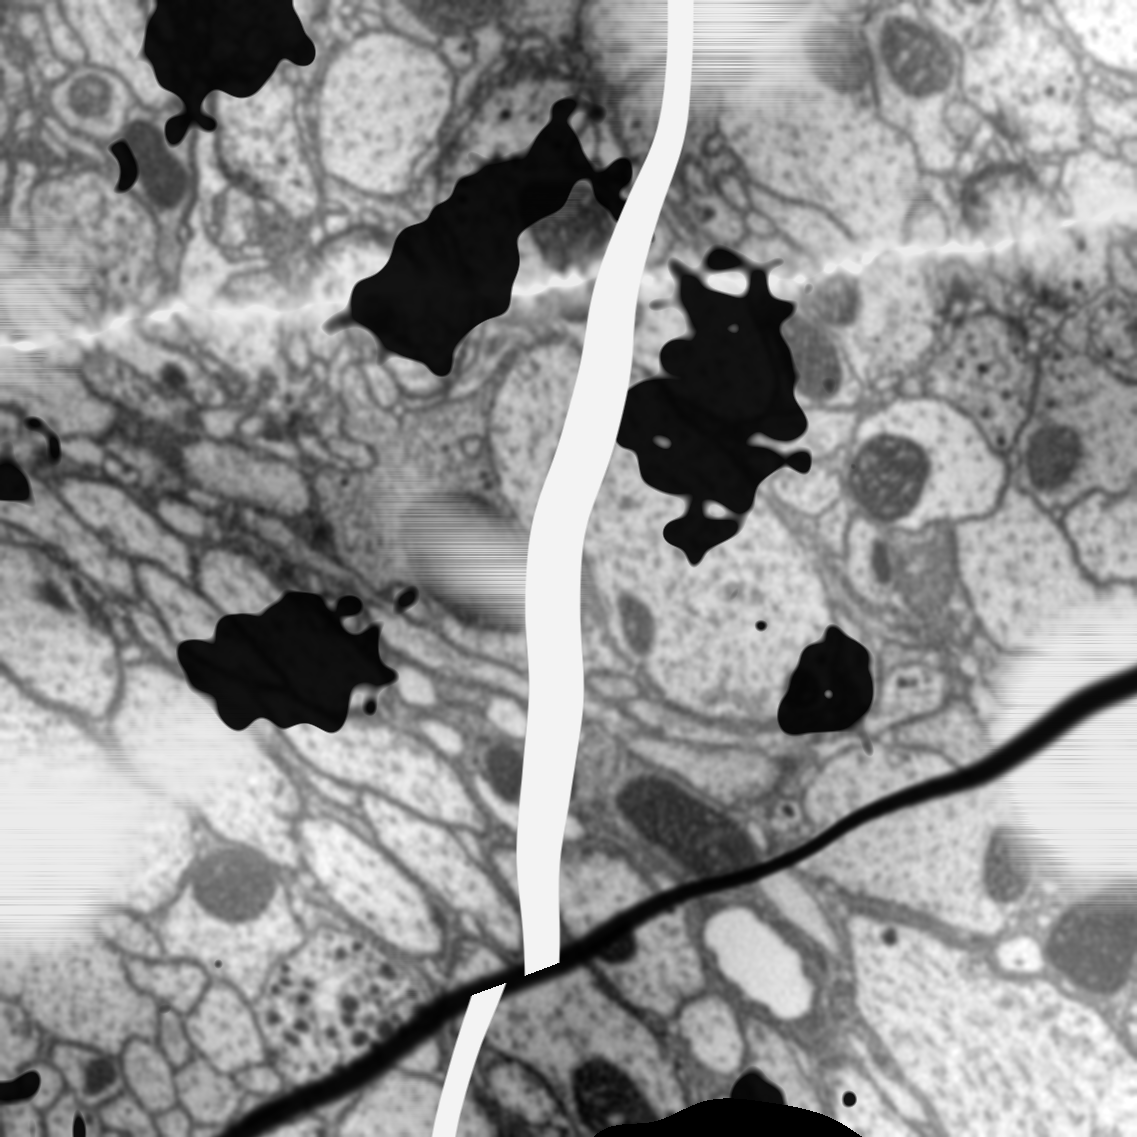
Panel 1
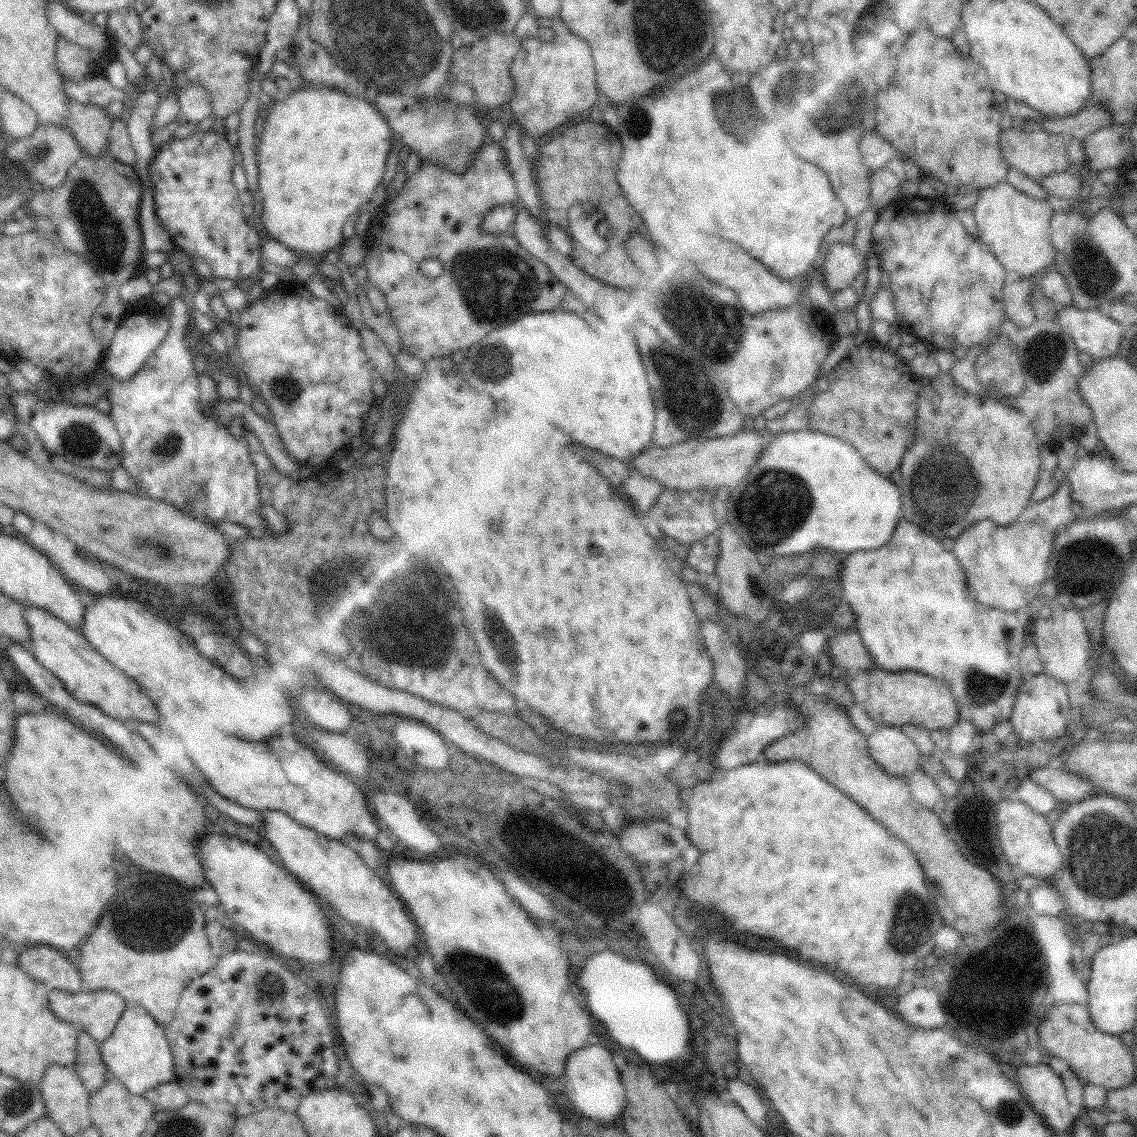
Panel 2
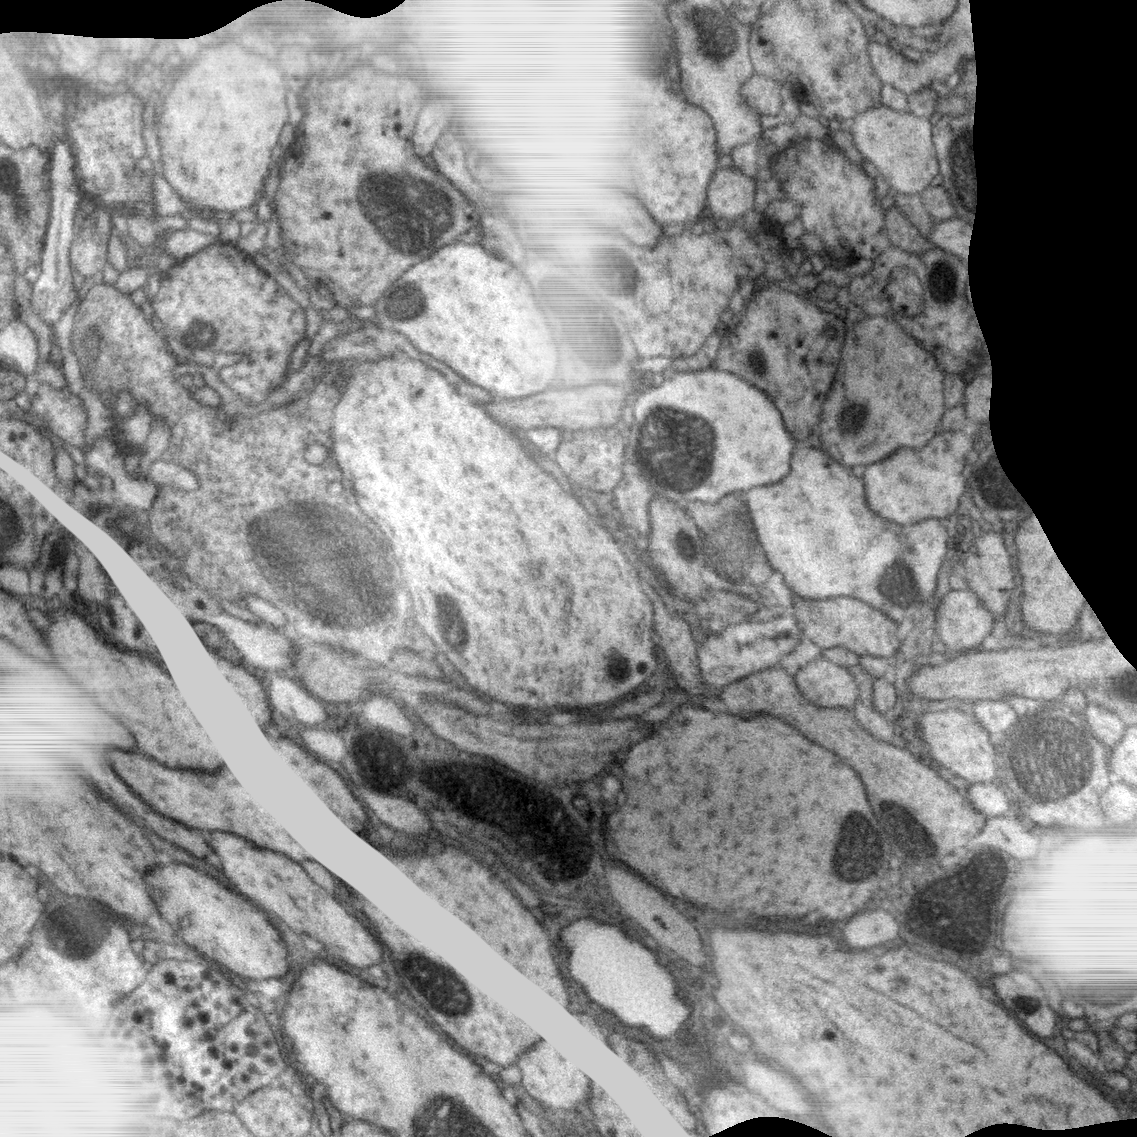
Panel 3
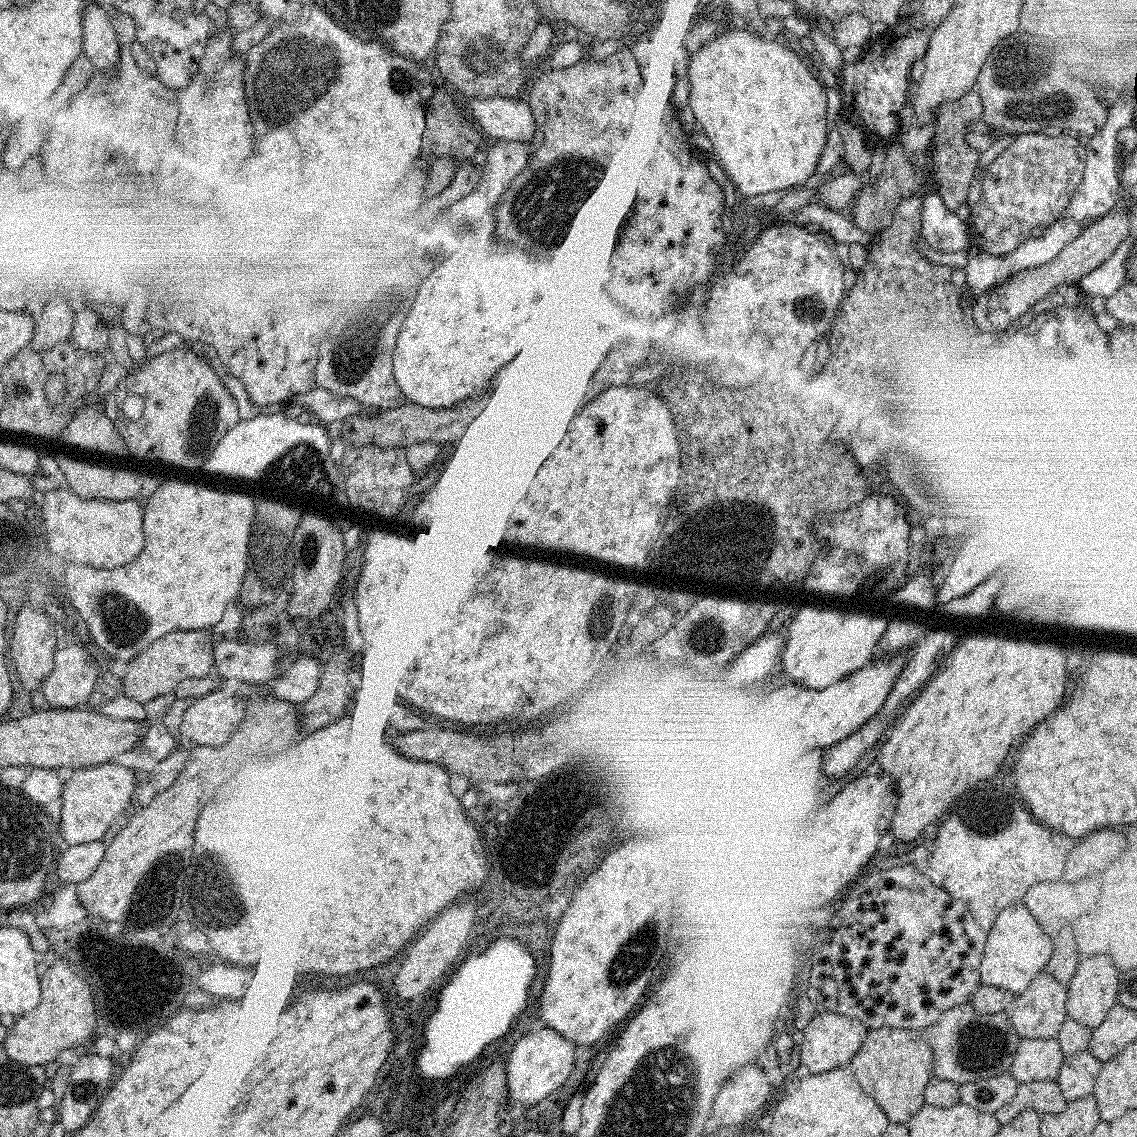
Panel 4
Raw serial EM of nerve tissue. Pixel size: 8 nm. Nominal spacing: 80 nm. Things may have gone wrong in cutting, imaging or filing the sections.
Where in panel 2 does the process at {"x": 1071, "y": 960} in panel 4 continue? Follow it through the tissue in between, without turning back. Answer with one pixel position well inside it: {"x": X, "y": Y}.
{"x": 90, "y": 1066}

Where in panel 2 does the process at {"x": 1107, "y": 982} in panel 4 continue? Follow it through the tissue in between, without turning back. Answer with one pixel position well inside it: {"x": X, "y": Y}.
{"x": 67, "y": 1100}

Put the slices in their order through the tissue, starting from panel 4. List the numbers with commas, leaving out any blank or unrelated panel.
4, 3, 1, 2

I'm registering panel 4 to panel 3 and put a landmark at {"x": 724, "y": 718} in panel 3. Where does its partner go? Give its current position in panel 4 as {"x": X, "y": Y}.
{"x": 312, "y": 737}

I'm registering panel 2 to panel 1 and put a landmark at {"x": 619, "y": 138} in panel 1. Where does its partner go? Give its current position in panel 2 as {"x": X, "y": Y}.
{"x": 540, "y": 198}

